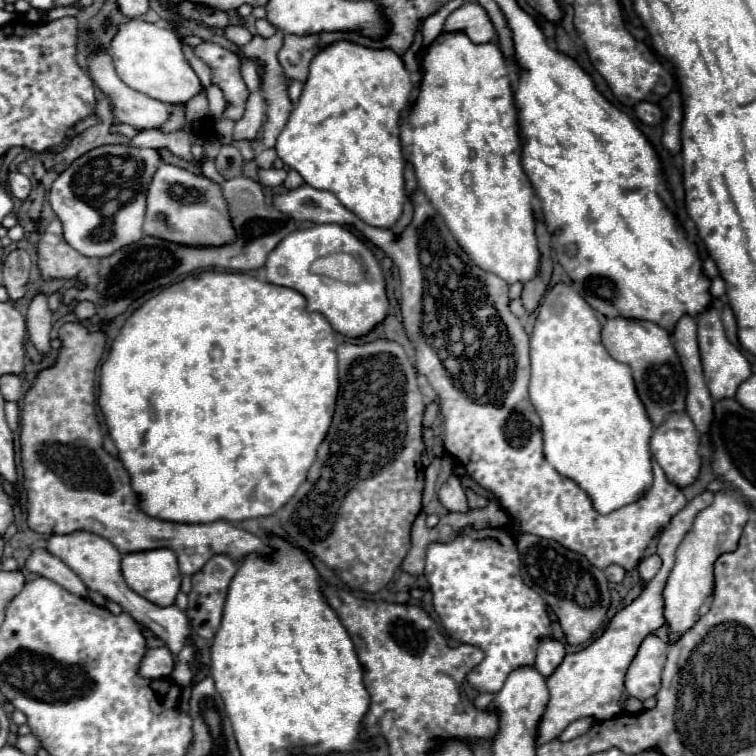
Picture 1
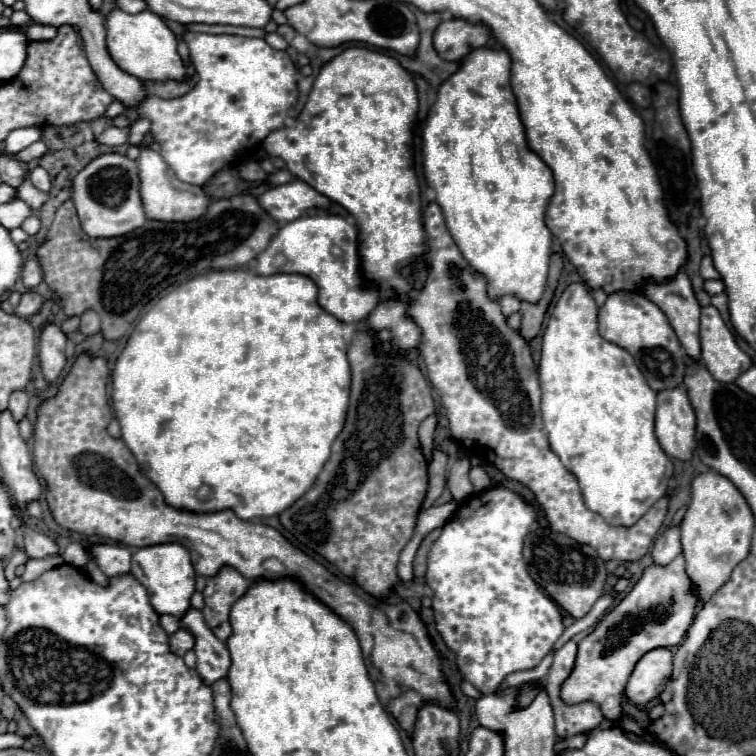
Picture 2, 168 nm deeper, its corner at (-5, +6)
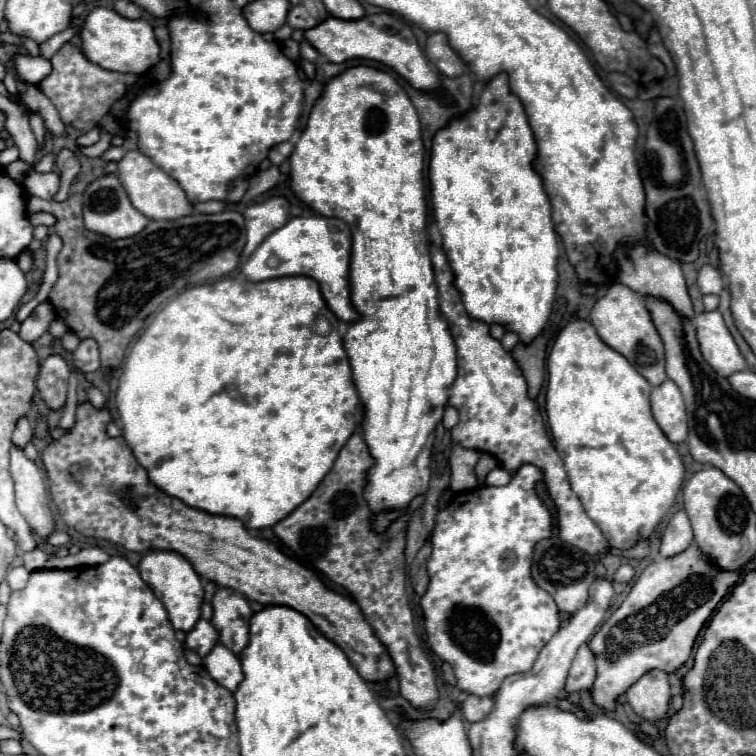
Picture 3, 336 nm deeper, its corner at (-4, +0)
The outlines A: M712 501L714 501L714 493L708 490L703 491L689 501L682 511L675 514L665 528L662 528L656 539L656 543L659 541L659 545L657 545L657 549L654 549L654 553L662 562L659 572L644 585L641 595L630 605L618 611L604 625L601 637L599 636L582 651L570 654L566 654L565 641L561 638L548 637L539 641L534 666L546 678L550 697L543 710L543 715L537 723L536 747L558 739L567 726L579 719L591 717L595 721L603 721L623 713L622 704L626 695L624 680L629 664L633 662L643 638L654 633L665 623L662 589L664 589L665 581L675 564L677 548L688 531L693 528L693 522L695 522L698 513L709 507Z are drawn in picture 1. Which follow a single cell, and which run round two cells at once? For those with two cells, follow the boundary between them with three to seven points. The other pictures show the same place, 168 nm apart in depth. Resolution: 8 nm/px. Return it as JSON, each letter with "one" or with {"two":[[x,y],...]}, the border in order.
{"A":{"two":[[566,654],[562,661],[547,676],[548,678]]}}

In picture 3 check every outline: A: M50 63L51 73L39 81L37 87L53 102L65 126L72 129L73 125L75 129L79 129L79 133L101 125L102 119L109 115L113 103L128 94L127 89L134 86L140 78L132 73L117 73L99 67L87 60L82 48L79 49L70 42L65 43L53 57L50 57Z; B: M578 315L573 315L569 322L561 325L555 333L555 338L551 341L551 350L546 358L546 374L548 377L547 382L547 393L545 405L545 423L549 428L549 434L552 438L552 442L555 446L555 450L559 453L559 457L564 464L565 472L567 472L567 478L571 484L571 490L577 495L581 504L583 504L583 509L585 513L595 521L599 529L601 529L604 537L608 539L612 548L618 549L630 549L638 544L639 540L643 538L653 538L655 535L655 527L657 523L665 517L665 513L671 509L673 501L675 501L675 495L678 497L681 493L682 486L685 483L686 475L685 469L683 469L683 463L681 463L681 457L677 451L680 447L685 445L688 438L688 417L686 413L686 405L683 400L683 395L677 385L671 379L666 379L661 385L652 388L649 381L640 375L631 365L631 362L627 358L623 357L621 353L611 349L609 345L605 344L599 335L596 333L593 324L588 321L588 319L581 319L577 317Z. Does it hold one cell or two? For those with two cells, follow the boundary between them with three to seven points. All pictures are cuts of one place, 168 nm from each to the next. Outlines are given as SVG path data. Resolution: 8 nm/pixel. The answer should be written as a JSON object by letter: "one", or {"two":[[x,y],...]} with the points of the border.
{"A":"one","B":{"two":[[652,388],[649,396],[652,416],[662,433],[679,447]]}}

